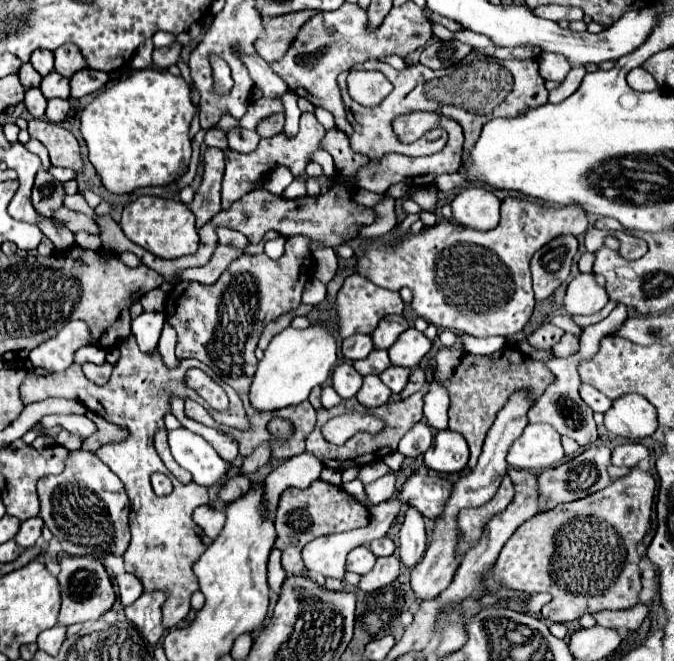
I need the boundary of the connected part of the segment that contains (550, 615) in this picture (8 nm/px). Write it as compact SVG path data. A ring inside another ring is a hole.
M634 467L626 477L616 479L592 497L574 501L572 505L558 505L548 513L538 513L530 521L524 521L524 525L516 529L516 533L500 551L500 557L492 569L494 581L520 593L550 593L552 601L544 605L542 617L552 623L576 621L584 615L584 611L596 613L604 609L630 609L638 603L638 593L642 589L638 569L640 555L636 545L644 539L650 527L654 489L654 477L648 471Z

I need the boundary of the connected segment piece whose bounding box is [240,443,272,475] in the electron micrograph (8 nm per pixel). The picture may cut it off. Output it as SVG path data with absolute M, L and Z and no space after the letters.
M264 443L264 445L256 447L248 457L244 457L244 465L242 465L240 473L246 475L246 473L254 473L254 471L258 471L262 465L266 465L266 463L270 461L270 457L272 457L270 443Z

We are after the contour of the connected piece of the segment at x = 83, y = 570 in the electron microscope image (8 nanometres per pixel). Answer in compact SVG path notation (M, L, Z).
M64 557L60 561L62 571L58 575L60 591L62 591L62 609L58 615L58 625L74 625L74 623L92 623L102 613L106 613L114 601L116 591L112 579L108 577L104 565L94 557Z

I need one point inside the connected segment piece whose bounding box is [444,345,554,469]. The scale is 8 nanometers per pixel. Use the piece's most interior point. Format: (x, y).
(478, 388)

